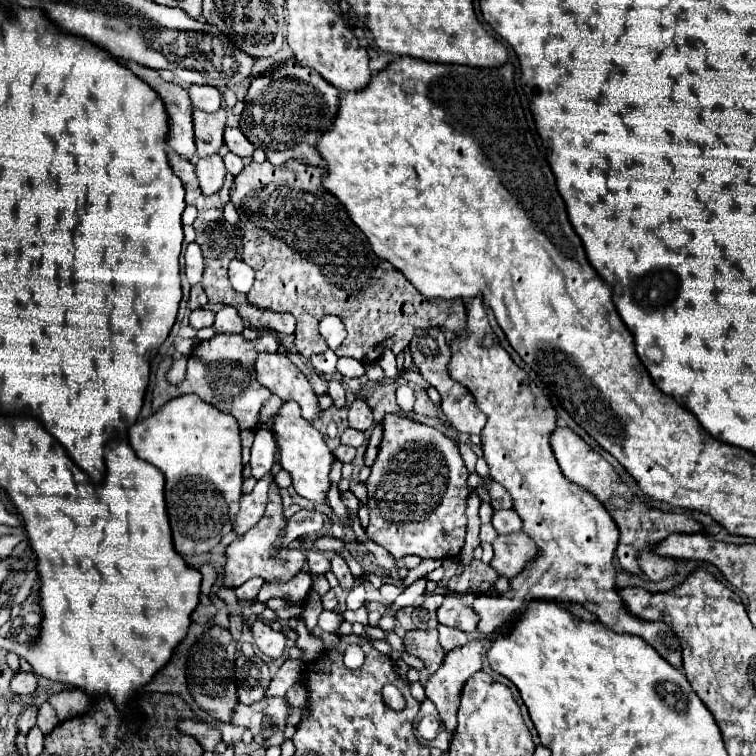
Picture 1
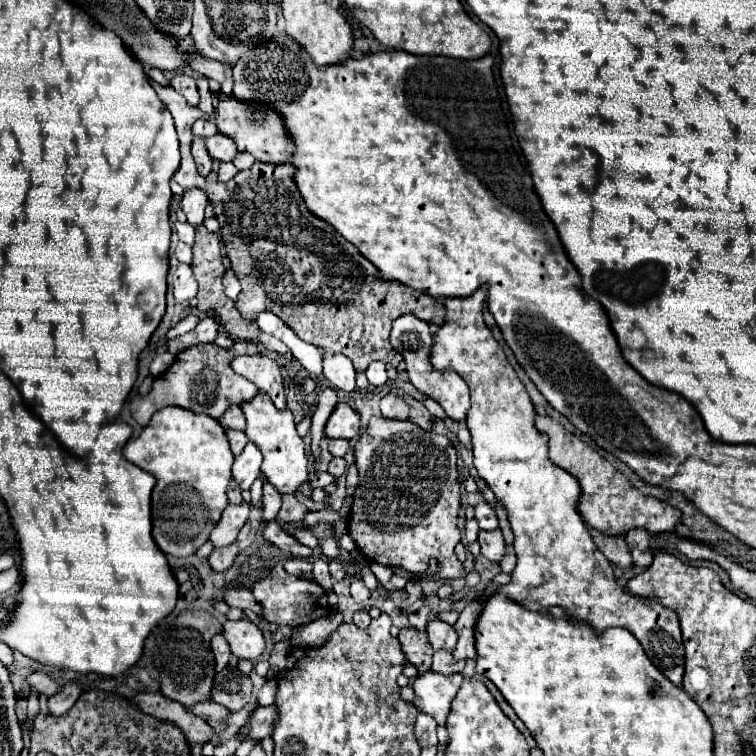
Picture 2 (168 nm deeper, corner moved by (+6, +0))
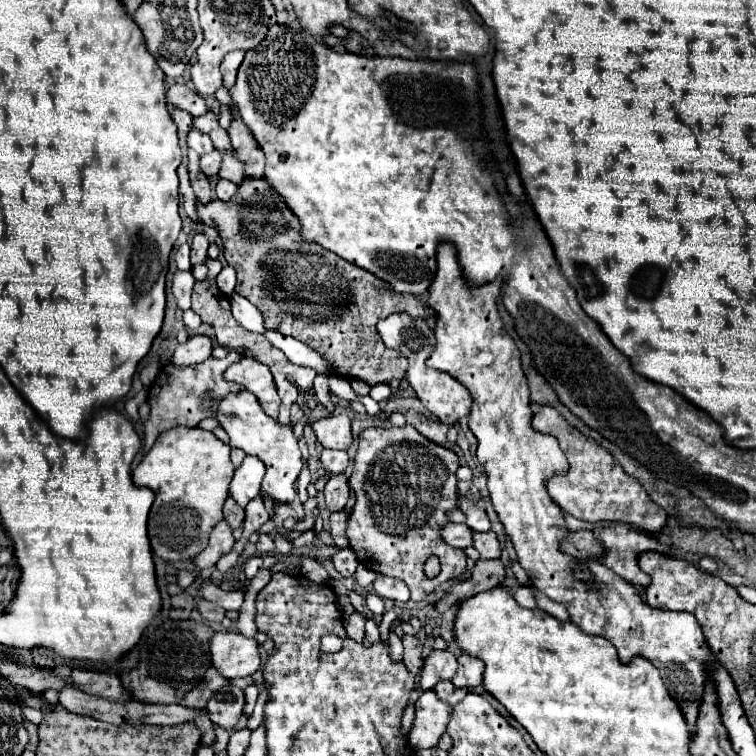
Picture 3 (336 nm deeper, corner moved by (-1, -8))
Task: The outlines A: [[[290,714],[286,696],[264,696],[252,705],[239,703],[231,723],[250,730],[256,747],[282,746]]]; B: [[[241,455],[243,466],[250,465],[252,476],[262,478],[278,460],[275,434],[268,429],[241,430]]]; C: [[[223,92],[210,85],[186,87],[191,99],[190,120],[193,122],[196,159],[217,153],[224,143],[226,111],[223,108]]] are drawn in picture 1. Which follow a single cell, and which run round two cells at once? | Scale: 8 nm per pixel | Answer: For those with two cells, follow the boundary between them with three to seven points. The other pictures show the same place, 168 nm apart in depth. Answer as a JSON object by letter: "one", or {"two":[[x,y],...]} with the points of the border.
{"A":"one","B":{"two":[[255,430],[250,448],[249,463]]},"C":{"two":[[193,108],[196,107],[205,112],[213,112],[222,108]]}}

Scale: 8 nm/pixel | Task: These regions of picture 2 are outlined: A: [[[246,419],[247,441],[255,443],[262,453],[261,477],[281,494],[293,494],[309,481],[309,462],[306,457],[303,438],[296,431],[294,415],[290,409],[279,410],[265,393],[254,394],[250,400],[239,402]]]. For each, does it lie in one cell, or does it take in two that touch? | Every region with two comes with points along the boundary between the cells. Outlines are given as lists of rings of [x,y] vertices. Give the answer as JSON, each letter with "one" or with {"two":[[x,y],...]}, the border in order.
{"A":"one"}

